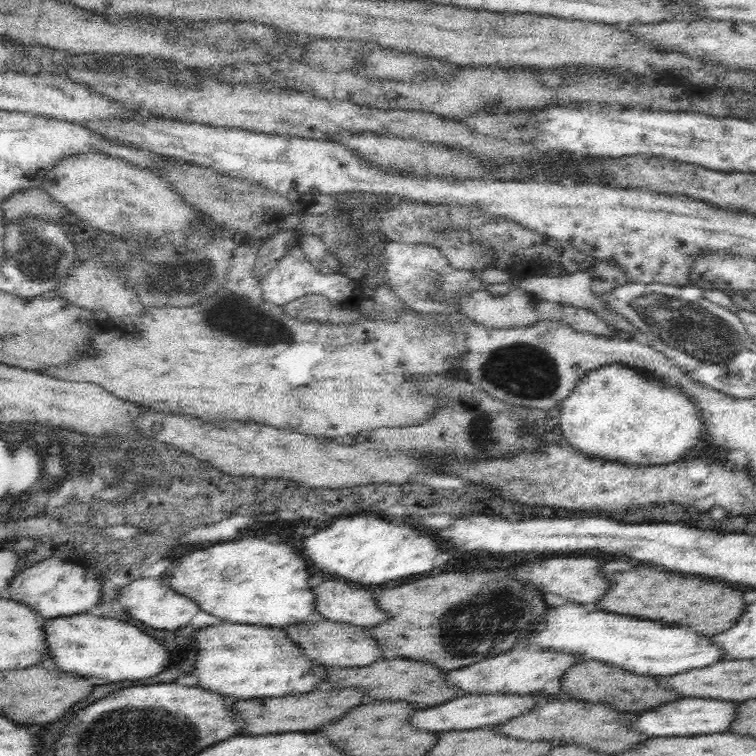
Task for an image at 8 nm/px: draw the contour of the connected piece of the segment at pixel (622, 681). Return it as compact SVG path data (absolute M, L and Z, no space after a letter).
M581 660L568 665L557 678L564 696L593 704L602 704L612 710L635 713L644 709L654 708L656 705L674 702L680 697L674 691L664 689L652 676L630 674L617 666L610 666L596 660Z

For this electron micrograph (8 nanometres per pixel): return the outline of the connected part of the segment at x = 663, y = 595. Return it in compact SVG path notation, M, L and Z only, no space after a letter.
M636 568L610 576L608 590L596 600L596 608L602 612L632 616L640 620L656 620L680 626L686 624L698 636L712 636L736 624L737 616L740 616L744 606L740 602L738 590L724 588L720 584L708 584L700 578L656 572L650 568Z

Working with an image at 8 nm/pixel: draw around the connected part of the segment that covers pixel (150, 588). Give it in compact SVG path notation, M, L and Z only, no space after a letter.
M159 577L138 578L138 580L130 582L128 586L124 586L120 590L120 594L116 596L116 602L118 602L118 606L122 606L122 610L126 610L132 620L142 622L144 626L148 626L152 630L162 630L162 632L166 632L166 630L174 632L178 628L184 628L198 614L198 608L192 604L192 600L176 596L176 592L166 590Z

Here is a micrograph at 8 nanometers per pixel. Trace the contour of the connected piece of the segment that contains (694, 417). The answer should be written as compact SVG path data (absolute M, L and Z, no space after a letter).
M612 364L586 374L563 400L554 435L580 454L626 466L674 464L702 438L700 414L692 401L645 372Z

